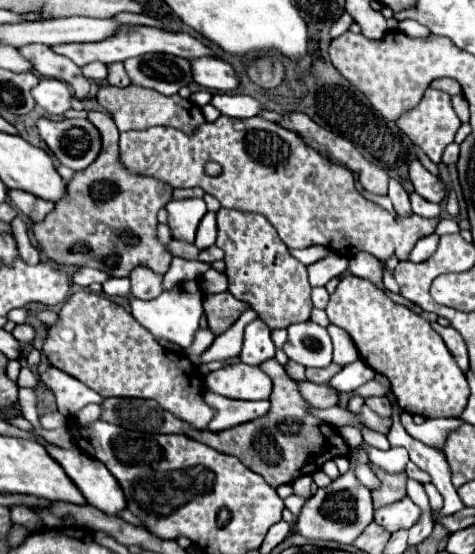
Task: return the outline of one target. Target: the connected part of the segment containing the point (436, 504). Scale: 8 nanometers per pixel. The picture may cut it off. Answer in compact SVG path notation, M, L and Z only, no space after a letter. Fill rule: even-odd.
M425 483L423 486L429 497L432 511L439 512L443 507L443 497L432 483Z

